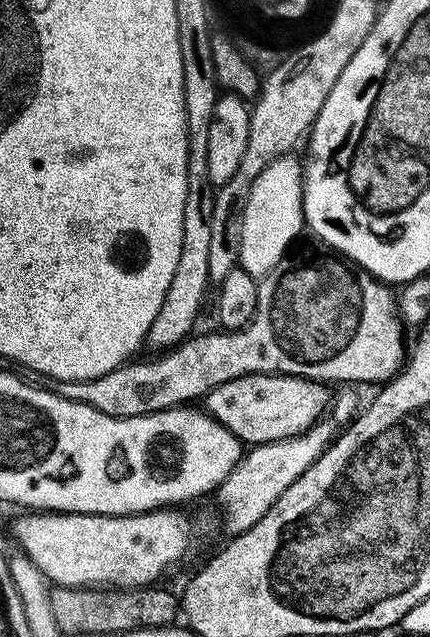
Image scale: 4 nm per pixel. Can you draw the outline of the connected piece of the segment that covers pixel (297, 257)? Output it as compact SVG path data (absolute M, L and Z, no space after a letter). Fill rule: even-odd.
M309 240L310 242L299 241L287 253L286 257L271 268L268 273L261 275L258 284L258 299L256 300L256 312L252 316L252 320L244 328L239 330L223 330L219 329L218 334L198 334L191 333L190 337L179 342L177 346L171 346L169 350L159 353L157 356L146 356L143 362L139 360L131 360L121 366L117 366L112 372L108 372L99 378L93 378L87 382L73 382L72 380L56 380L52 376L44 376L40 372L36 372L36 368L31 366L18 366L16 373L18 377L23 378L26 382L31 382L33 386L38 386L41 390L52 392L56 396L60 396L64 400L72 400L80 404L88 404L92 408L96 408L100 412L104 412L108 416L116 416L117 418L131 418L132 416L144 416L152 412L160 412L161 410L172 410L181 407L183 404L190 404L193 398L198 400L205 399L206 394L212 388L216 388L220 384L228 384L228 380L236 380L240 376L248 376L249 374L291 374L297 378L311 378L313 382L321 382L323 384L331 384L330 382L342 382L338 384L354 384L350 382L378 382L377 384L385 384L402 369L404 359L408 354L408 346L402 343L402 330L404 331L404 323L398 313L398 304L396 294L393 294L389 285L383 284L377 278L373 278L364 268L360 268L348 258L343 258L338 251L333 250L330 246L317 240Z

